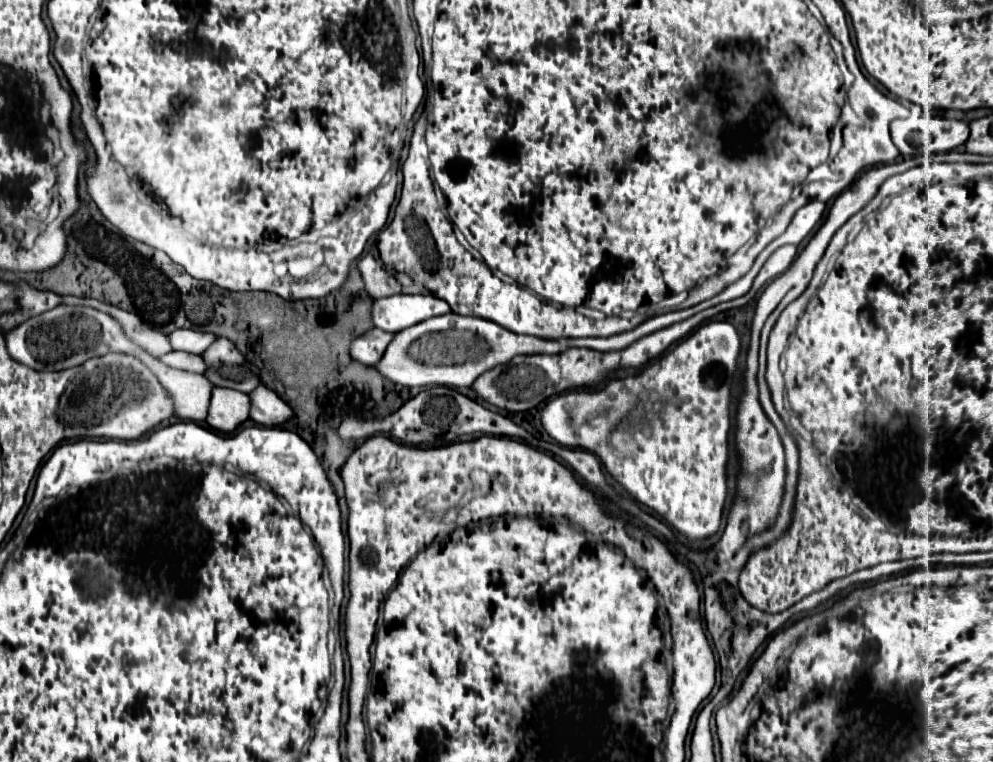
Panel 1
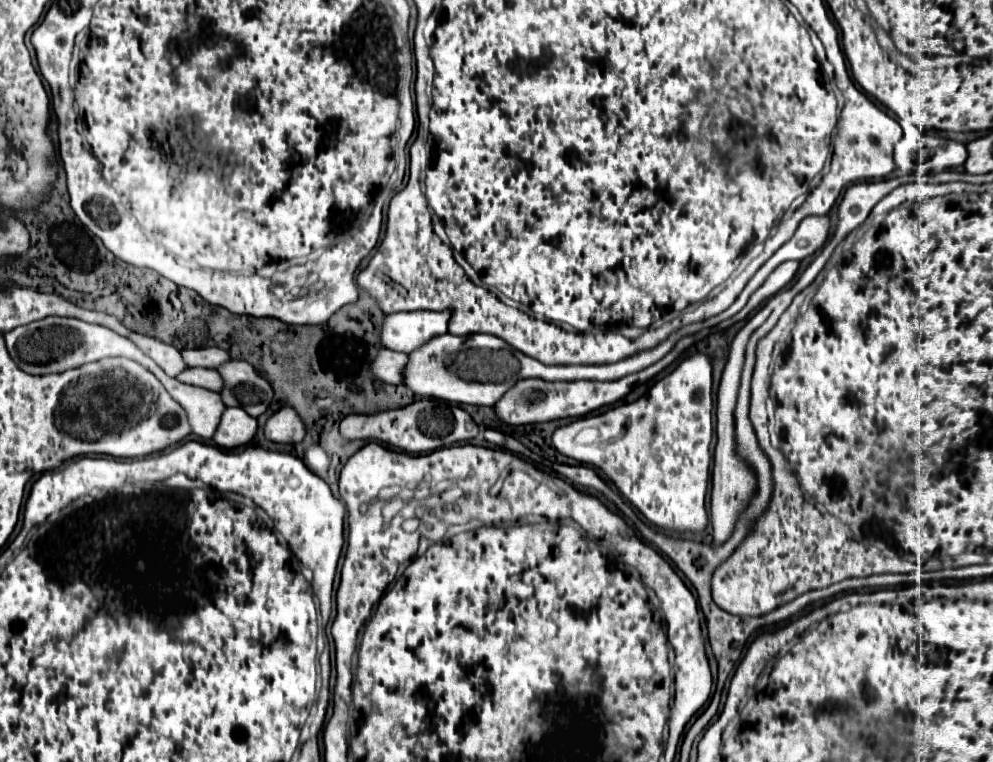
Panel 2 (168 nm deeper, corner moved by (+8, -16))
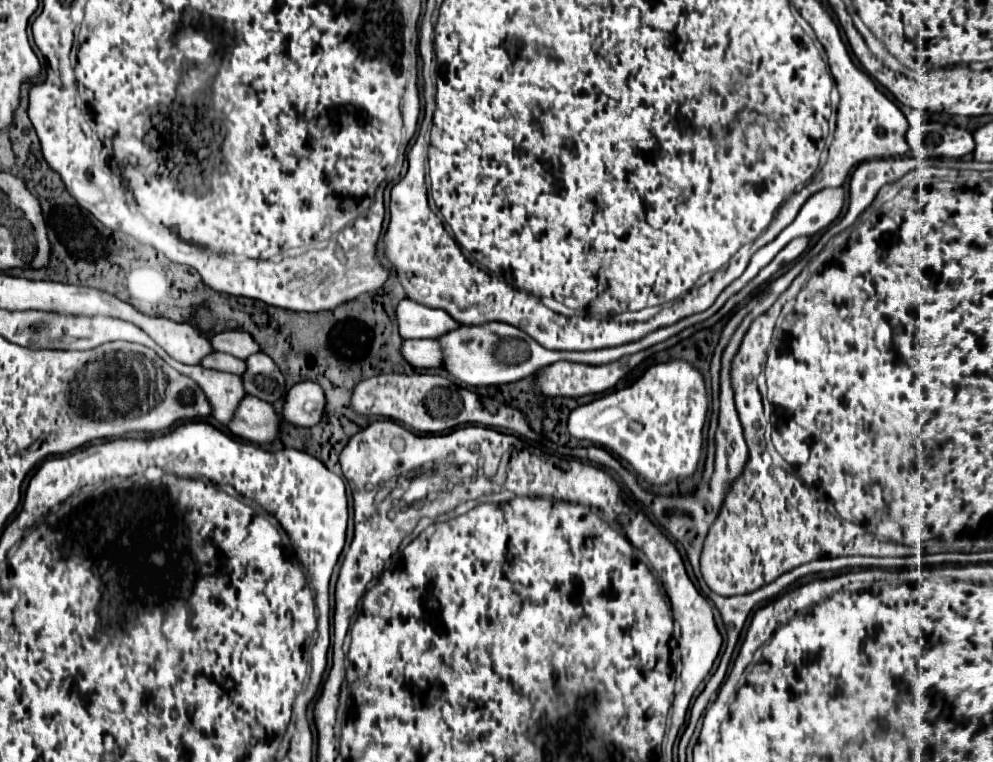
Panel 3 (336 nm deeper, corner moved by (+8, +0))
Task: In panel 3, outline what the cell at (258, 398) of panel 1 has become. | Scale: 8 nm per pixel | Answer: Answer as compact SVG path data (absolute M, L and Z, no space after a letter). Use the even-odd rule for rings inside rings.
M314 382L294 384L284 400L282 418L294 426L314 426L318 424L324 410L324 392Z

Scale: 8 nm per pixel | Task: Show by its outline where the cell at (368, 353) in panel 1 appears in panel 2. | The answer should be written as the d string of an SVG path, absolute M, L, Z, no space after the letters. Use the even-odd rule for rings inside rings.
M382 348L378 360L374 360L374 374L388 384L404 382L404 366L408 364L408 354Z

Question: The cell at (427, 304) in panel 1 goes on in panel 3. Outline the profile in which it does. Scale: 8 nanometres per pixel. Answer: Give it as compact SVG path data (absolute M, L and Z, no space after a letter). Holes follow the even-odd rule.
M402 300L398 304L396 318L402 338L436 338L460 326L448 312L428 308L412 300Z

